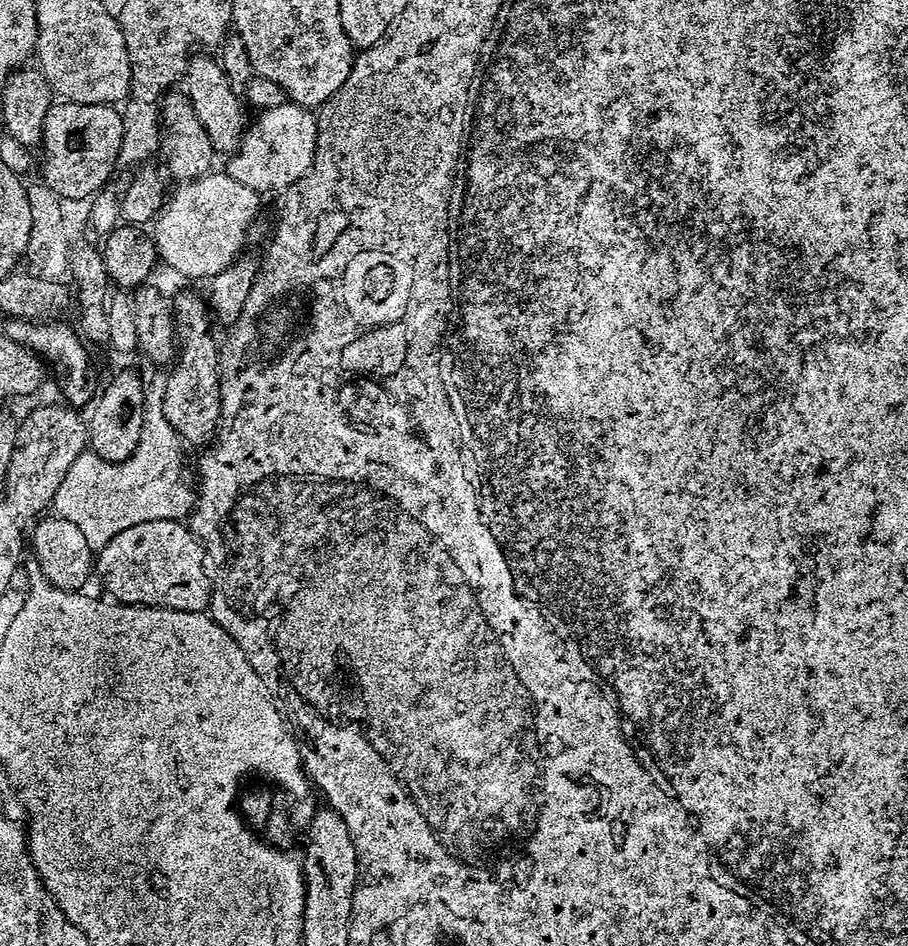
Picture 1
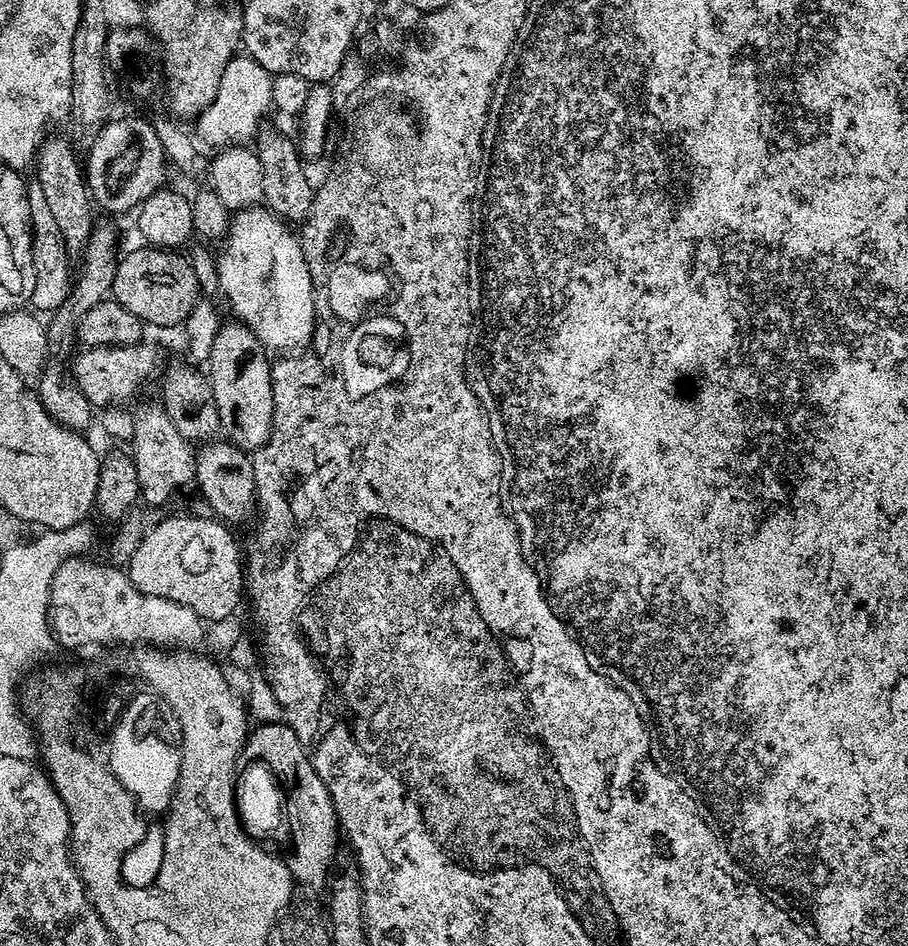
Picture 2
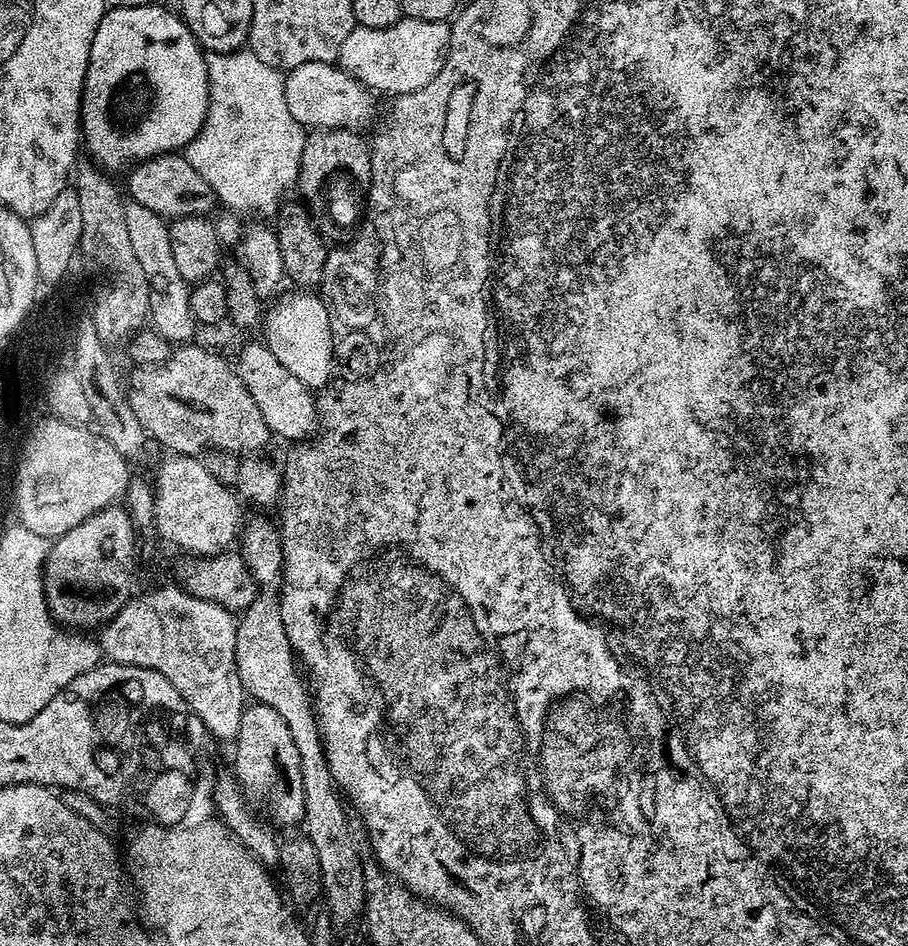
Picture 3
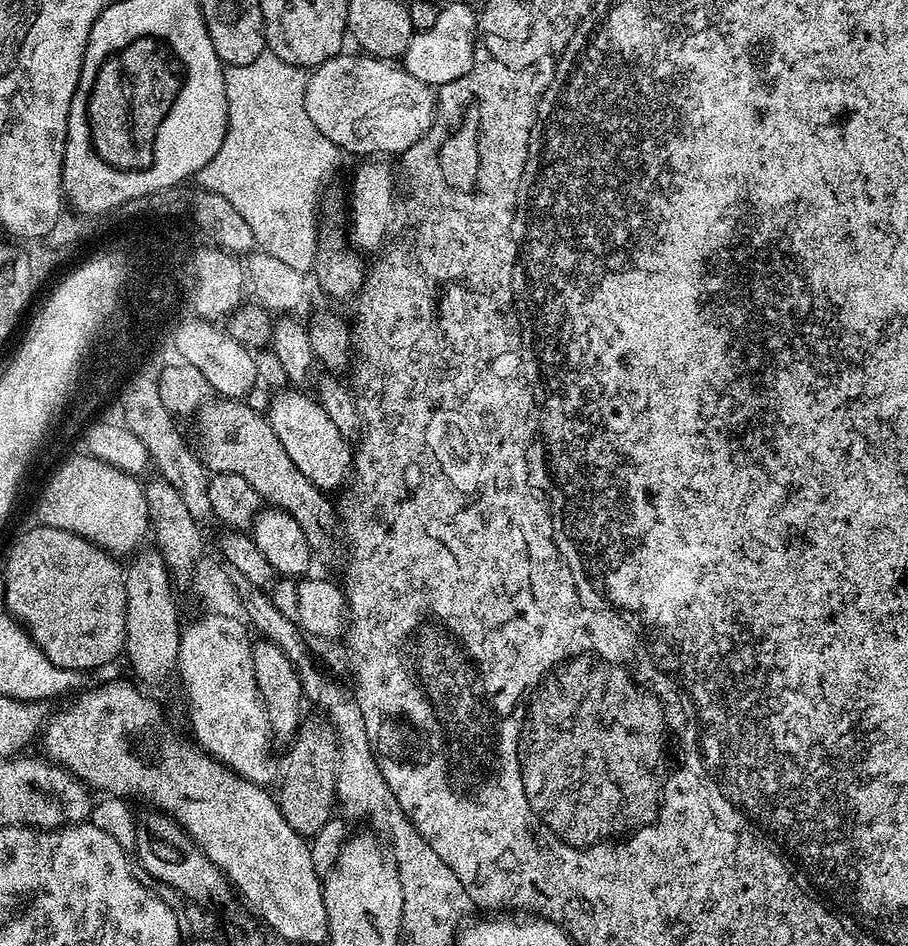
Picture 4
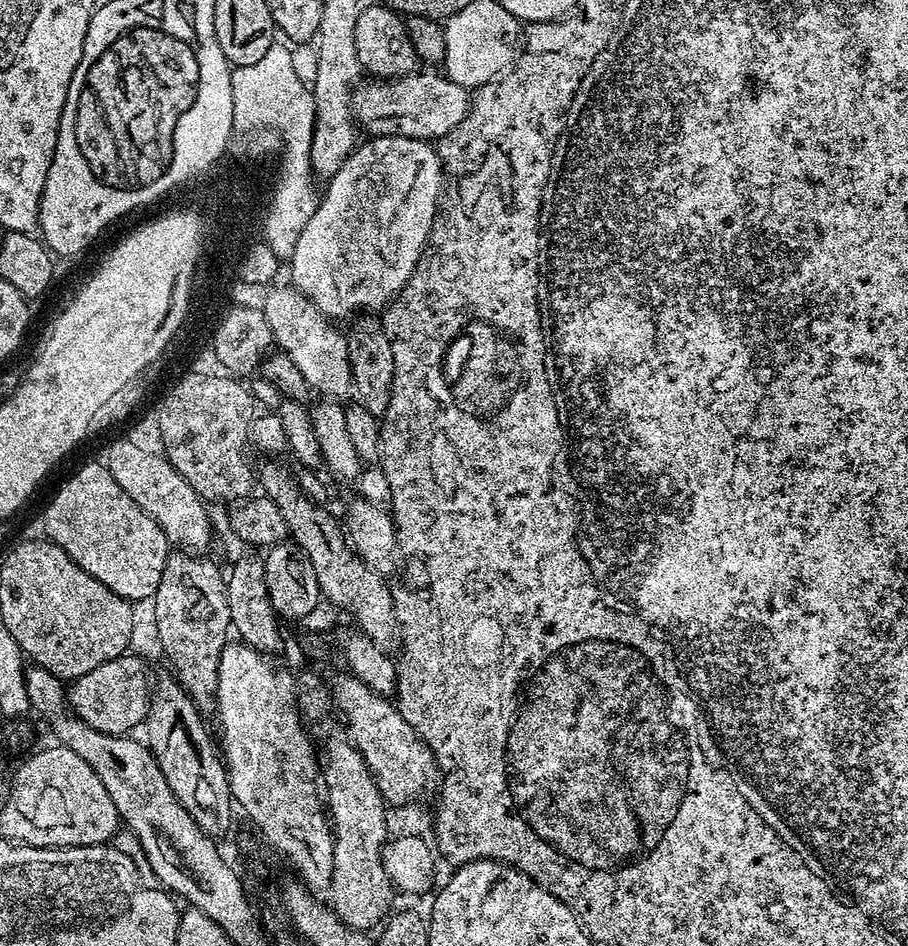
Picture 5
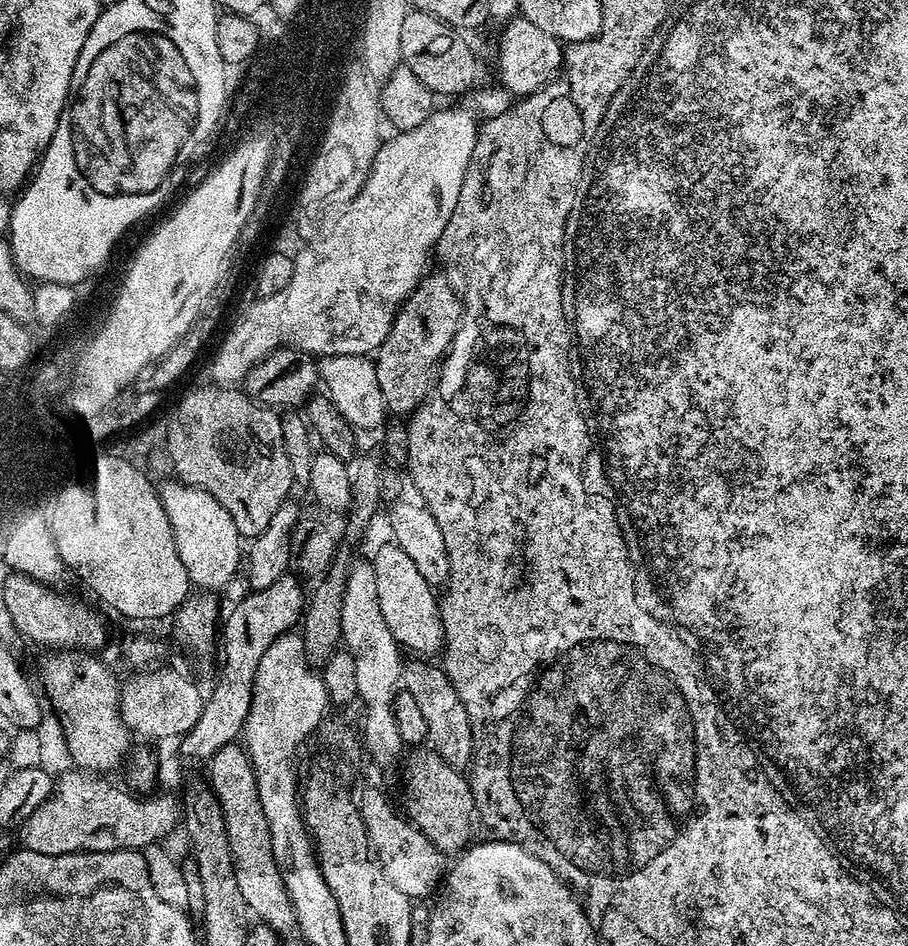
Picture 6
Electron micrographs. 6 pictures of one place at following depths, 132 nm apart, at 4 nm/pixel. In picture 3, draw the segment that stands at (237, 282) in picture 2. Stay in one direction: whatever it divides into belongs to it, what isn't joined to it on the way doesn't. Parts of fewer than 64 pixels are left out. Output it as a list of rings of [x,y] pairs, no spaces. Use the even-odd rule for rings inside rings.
[[[308,290],[296,293],[300,294],[288,298],[279,297],[273,308],[265,311],[262,318],[262,338],[274,358],[278,359],[290,374],[310,390],[320,390],[331,381],[335,367],[327,303],[319,295],[316,297]]]

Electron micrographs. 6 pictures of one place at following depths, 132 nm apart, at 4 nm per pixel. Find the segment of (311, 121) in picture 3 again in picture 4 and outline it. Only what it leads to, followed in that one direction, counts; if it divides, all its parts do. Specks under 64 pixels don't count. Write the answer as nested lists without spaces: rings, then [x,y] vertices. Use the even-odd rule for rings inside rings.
[[[367,54],[348,55],[335,56],[311,69],[305,86],[306,111],[311,121],[344,154],[353,152],[356,156],[364,156],[360,158],[403,154],[430,130],[436,113],[436,92],[429,85],[418,82],[418,78],[403,66]]]

